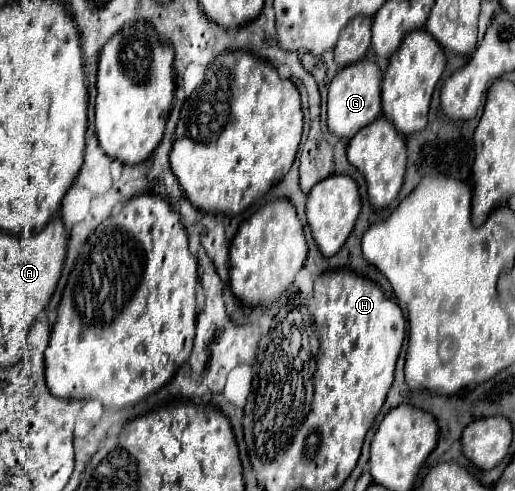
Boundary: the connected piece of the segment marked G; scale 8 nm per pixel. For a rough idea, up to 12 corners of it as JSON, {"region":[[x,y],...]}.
{"region":[[358,61],[328,87],[328,129],[348,141],[380,115],[382,71]]}

